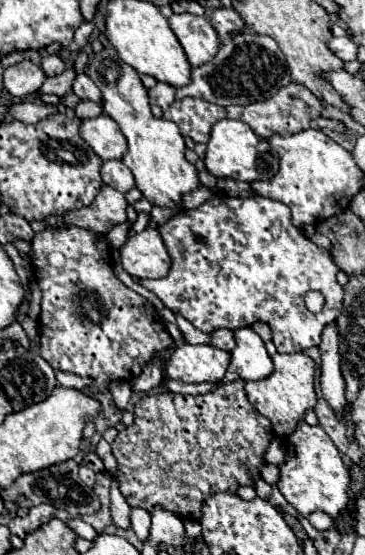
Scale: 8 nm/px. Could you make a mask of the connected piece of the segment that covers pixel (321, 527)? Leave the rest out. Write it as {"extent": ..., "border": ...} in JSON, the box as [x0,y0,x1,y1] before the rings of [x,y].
{"extent":[308,511,334,531],"border":[[[316,511],[316,513],[312,513],[312,515],[308,517],[308,521],[310,521],[310,525],[312,525],[314,529],[318,529],[318,531],[326,531],[326,529],[332,529],[332,527],[334,527],[332,517],[326,515],[324,511]]]}

